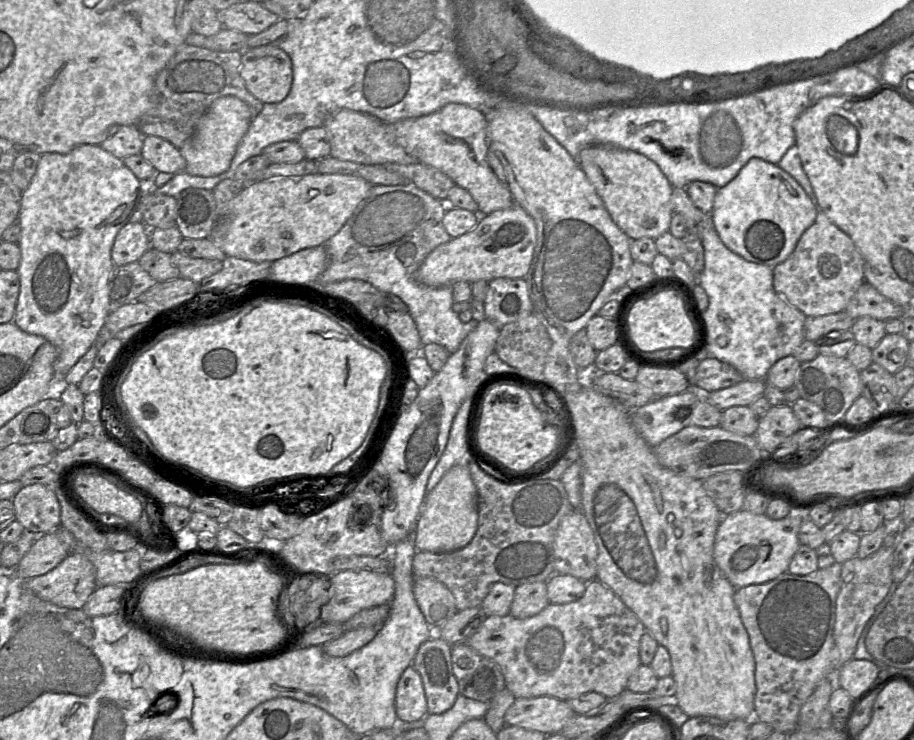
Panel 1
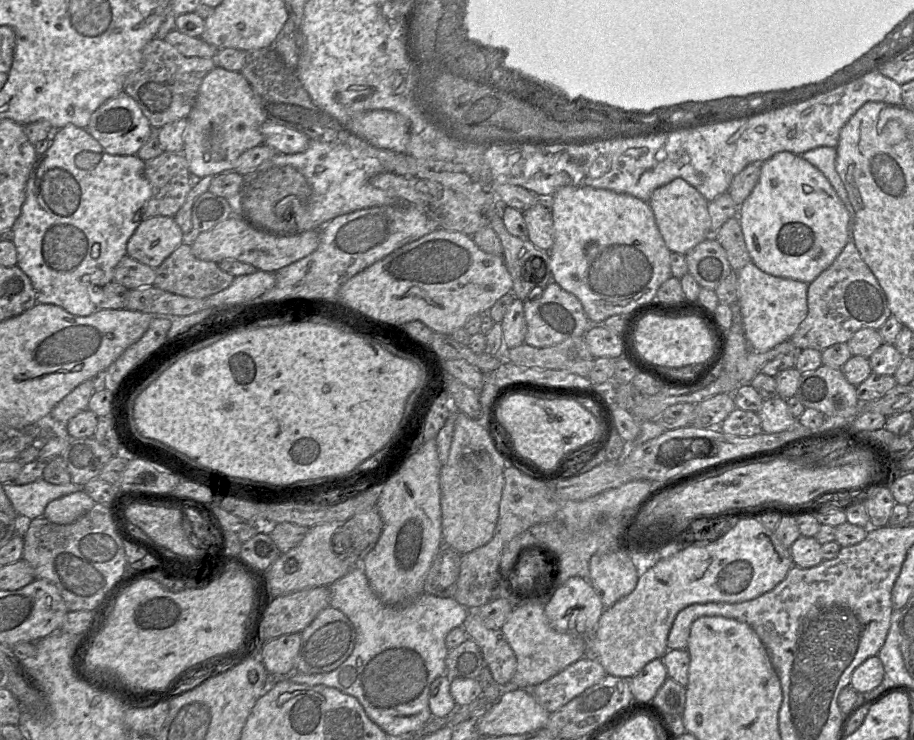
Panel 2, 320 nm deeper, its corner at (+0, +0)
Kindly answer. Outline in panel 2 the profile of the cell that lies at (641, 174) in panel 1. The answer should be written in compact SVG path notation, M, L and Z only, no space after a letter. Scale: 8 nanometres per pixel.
M676 178L653 191L648 204L671 252L685 255L695 245L711 236L708 203L700 192L682 178Z

